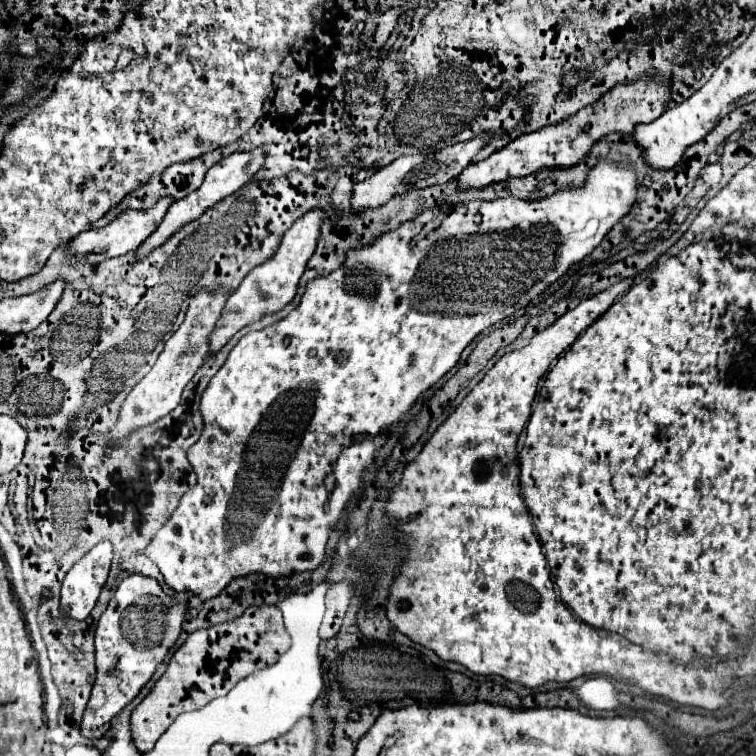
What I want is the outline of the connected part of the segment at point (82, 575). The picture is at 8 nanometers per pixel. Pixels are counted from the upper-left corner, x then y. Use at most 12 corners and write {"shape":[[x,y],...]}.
{"shape":[[102,541],[68,571],[60,611],[88,619],[106,583]]}

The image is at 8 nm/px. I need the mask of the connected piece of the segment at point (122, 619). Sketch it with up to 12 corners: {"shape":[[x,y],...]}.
{"shape":[[120,583],[94,634],[82,735],[100,739],[150,681],[186,607]]}

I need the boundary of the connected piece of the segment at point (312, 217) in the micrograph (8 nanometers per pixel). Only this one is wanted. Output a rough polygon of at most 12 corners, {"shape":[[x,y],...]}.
{"shape":[[324,211],[300,217],[272,259],[234,291],[212,333],[218,353],[234,333],[296,295]]}

